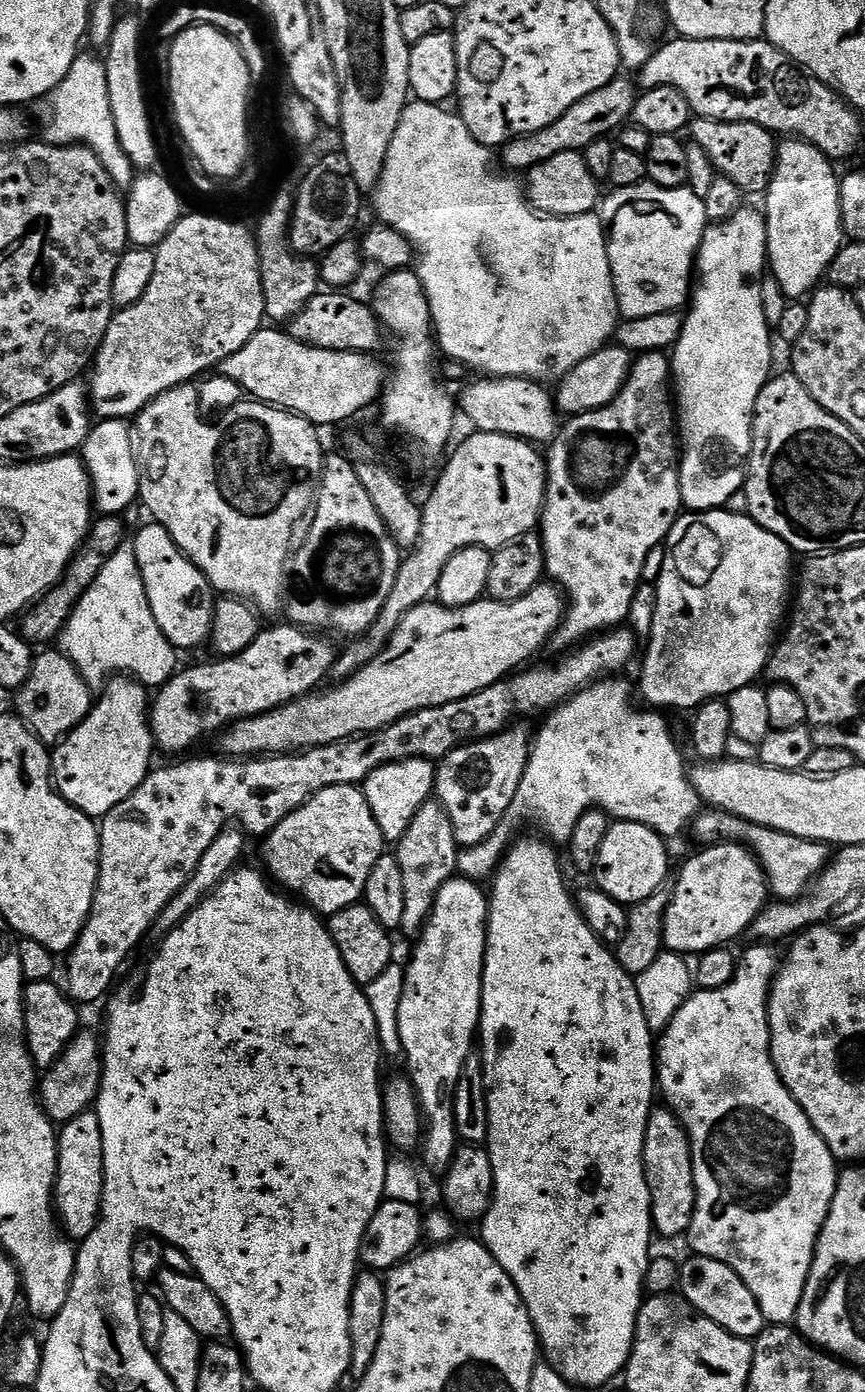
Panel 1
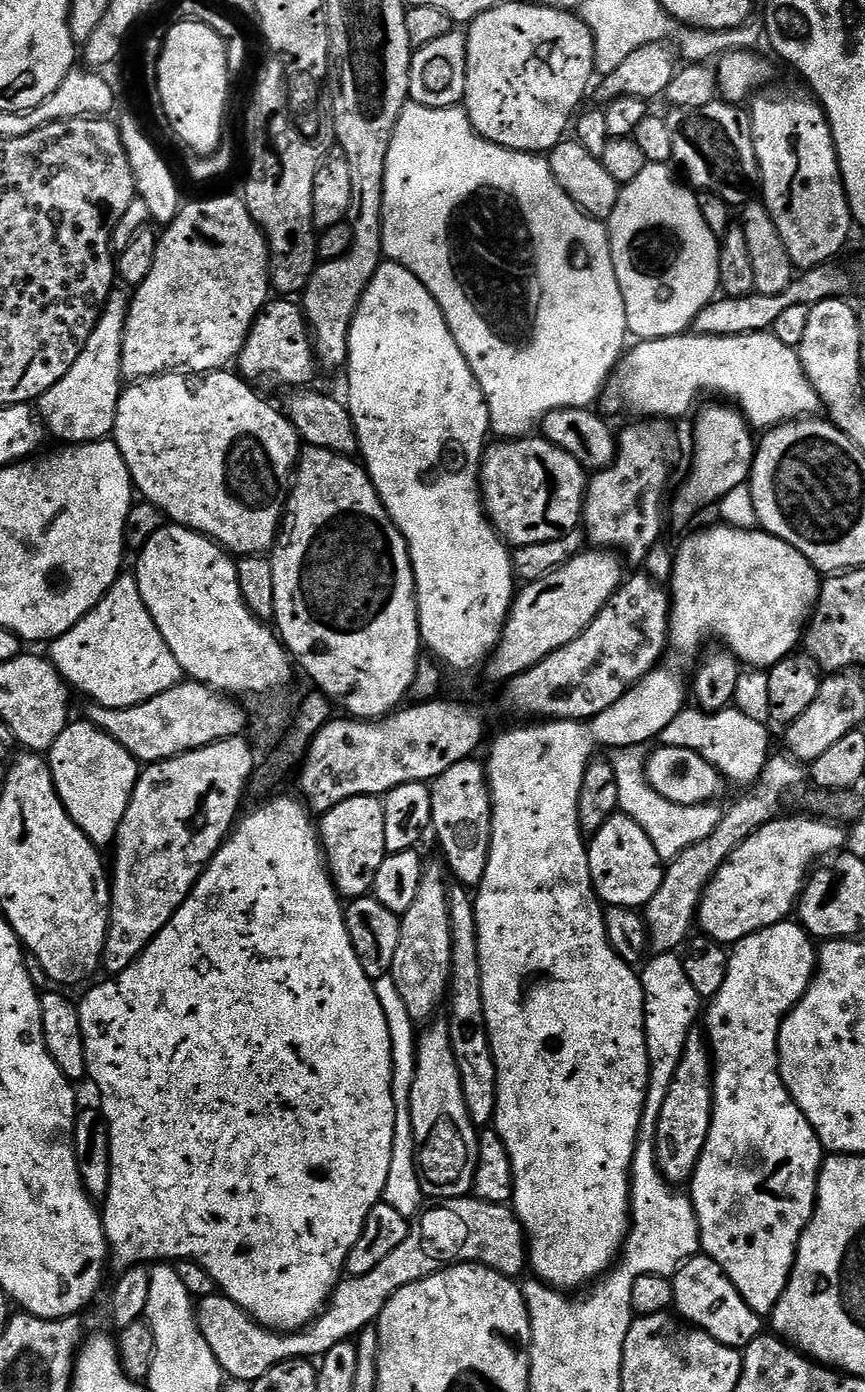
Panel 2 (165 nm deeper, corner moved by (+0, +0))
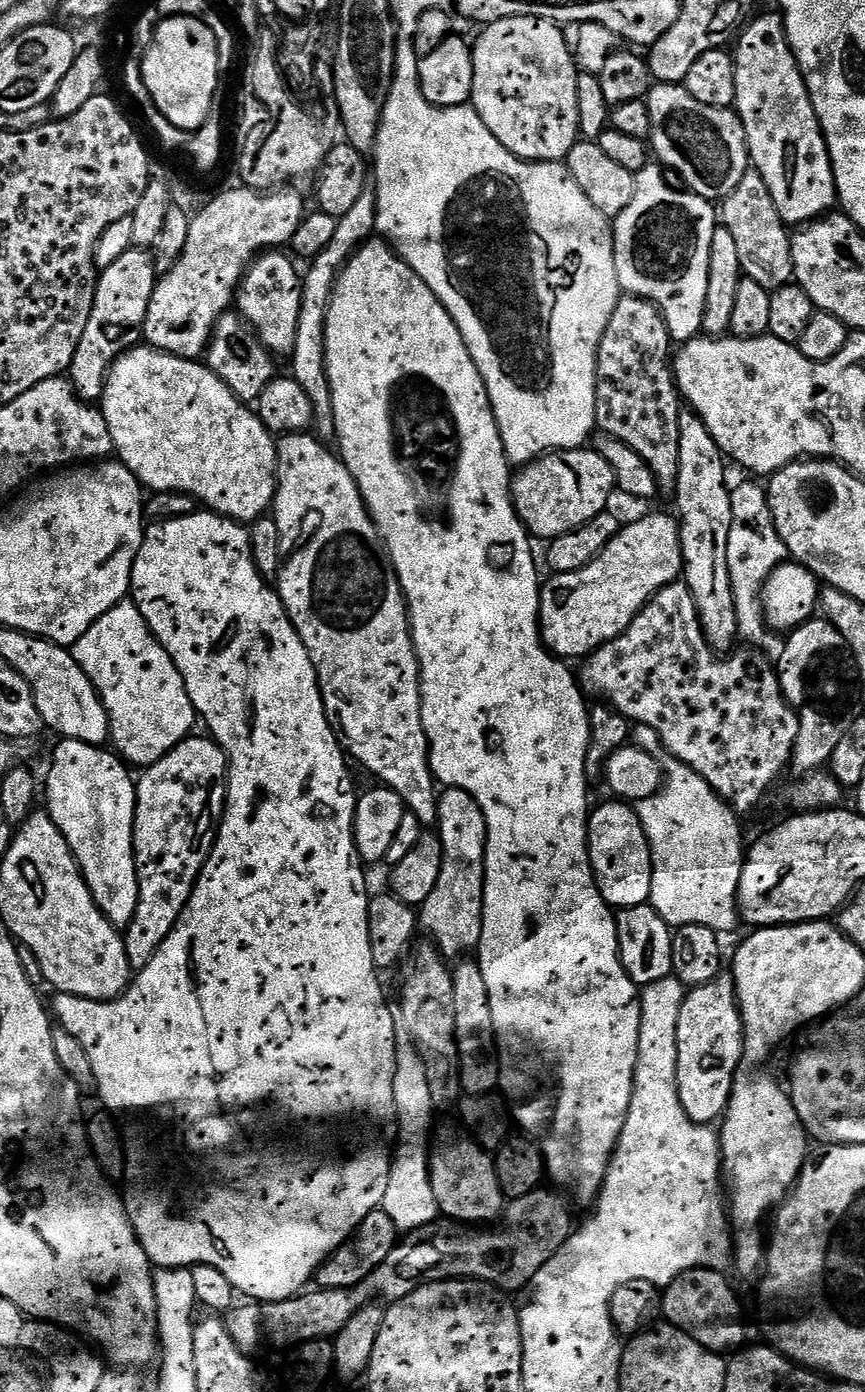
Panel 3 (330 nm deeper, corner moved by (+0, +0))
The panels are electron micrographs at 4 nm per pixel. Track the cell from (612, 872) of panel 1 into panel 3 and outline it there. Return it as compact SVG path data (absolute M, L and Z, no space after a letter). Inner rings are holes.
M628 802L600 804L591 809L588 826L588 861L592 863L592 874L602 898L613 909L619 910L649 903L648 894L652 881L652 851L648 848L648 839L644 828L636 816L635 807Z

